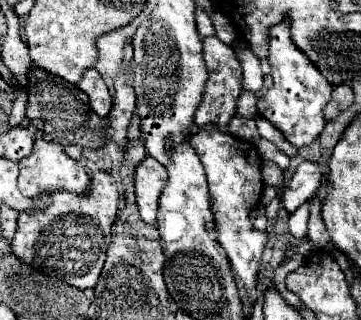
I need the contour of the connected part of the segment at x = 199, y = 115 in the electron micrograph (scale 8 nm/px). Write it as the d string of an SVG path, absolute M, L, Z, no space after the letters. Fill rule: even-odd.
M205 37L203 39L203 59L207 65L207 83L205 83L205 97L199 103L193 121L203 127L203 125L217 125L219 129L227 131L229 129L229 121L235 115L235 107L237 107L237 97L241 91L241 65L233 53L233 49L229 45L223 45L223 41L219 41L217 37ZM213 53L217 53L213 57Z

